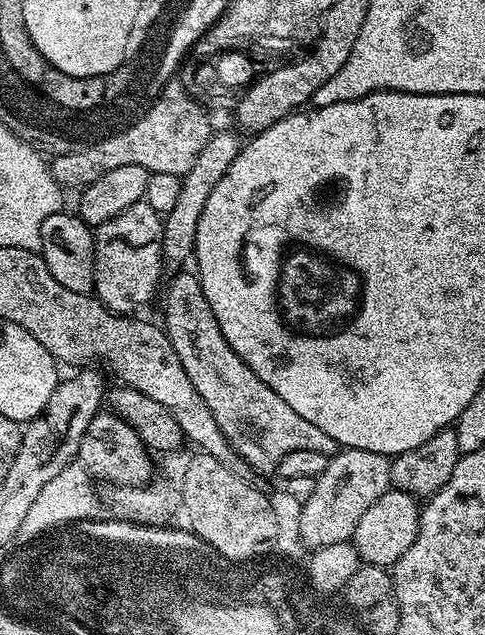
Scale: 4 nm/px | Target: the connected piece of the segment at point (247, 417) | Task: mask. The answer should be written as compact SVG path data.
M190 270L174 274L166 288L161 323L172 342L172 350L176 350L176 358L180 358L180 366L184 366L184 374L188 374L192 386L196 386L200 398L208 402L208 410L212 410L220 430L224 430L224 438L228 438L236 454L258 474L277 473L278 463L286 454L292 454L292 450L316 450L316 454L324 454L327 458L333 456L340 445L328 438L324 430L300 418L300 414L296 414L268 382L260 382L244 358L228 346L228 338L224 338L220 322L216 322L208 298L204 298L197 275L186 271Z

